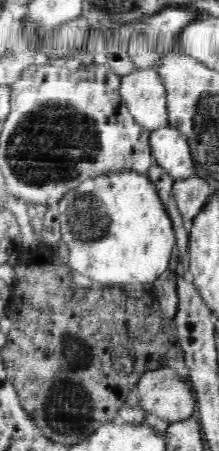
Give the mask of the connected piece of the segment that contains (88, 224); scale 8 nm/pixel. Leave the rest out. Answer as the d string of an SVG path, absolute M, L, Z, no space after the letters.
M121 170L97 177L88 176L64 194L58 204L58 212L61 239L67 246L70 268L86 274L90 280L106 286L148 286L169 268L176 242L174 229L158 191L147 175Z

